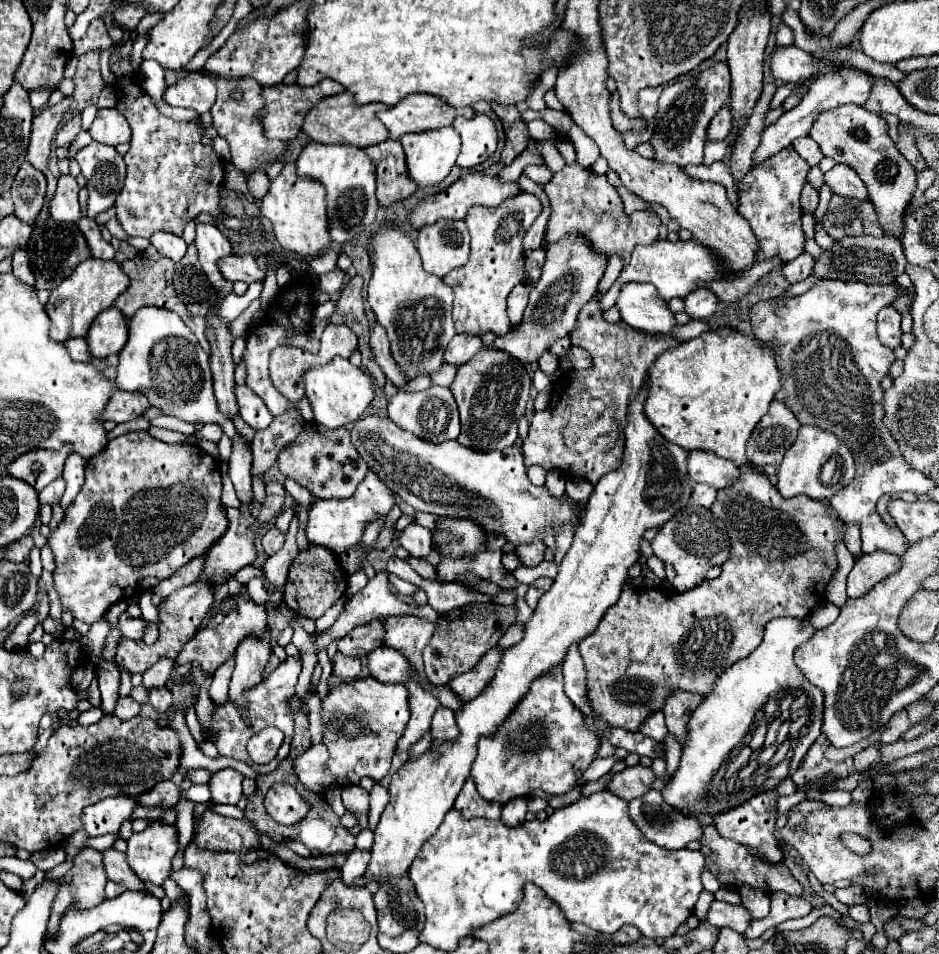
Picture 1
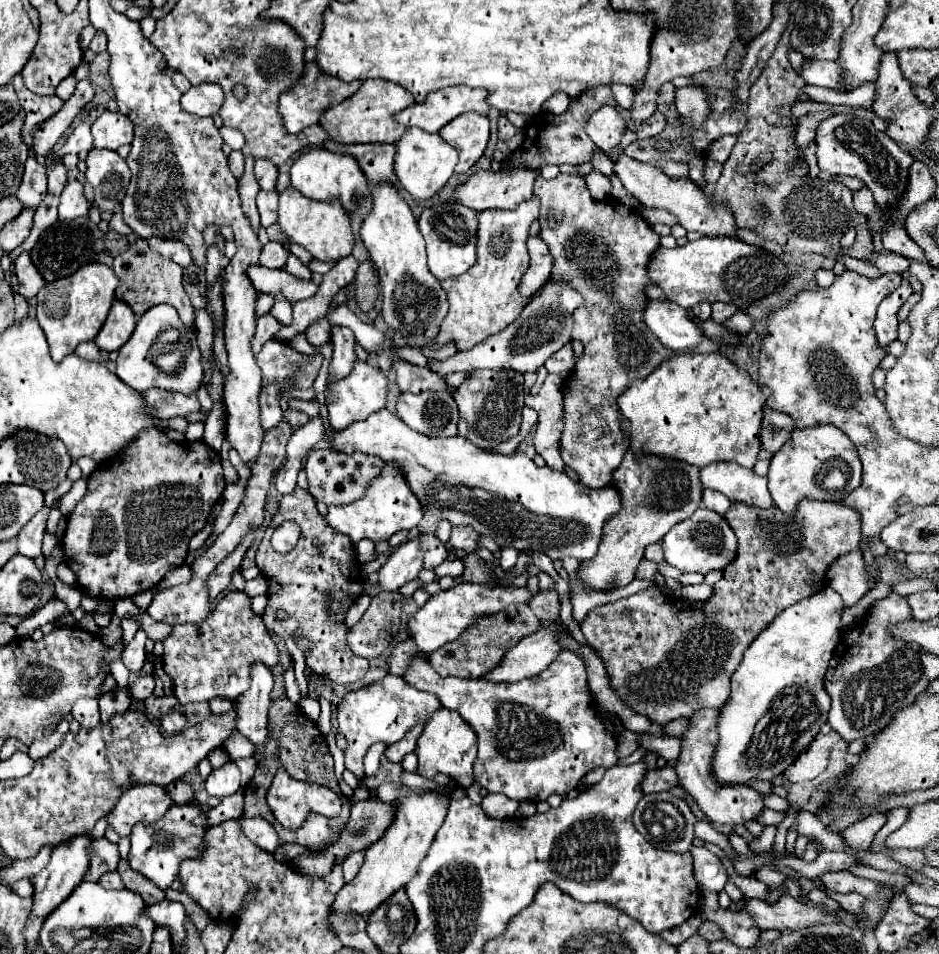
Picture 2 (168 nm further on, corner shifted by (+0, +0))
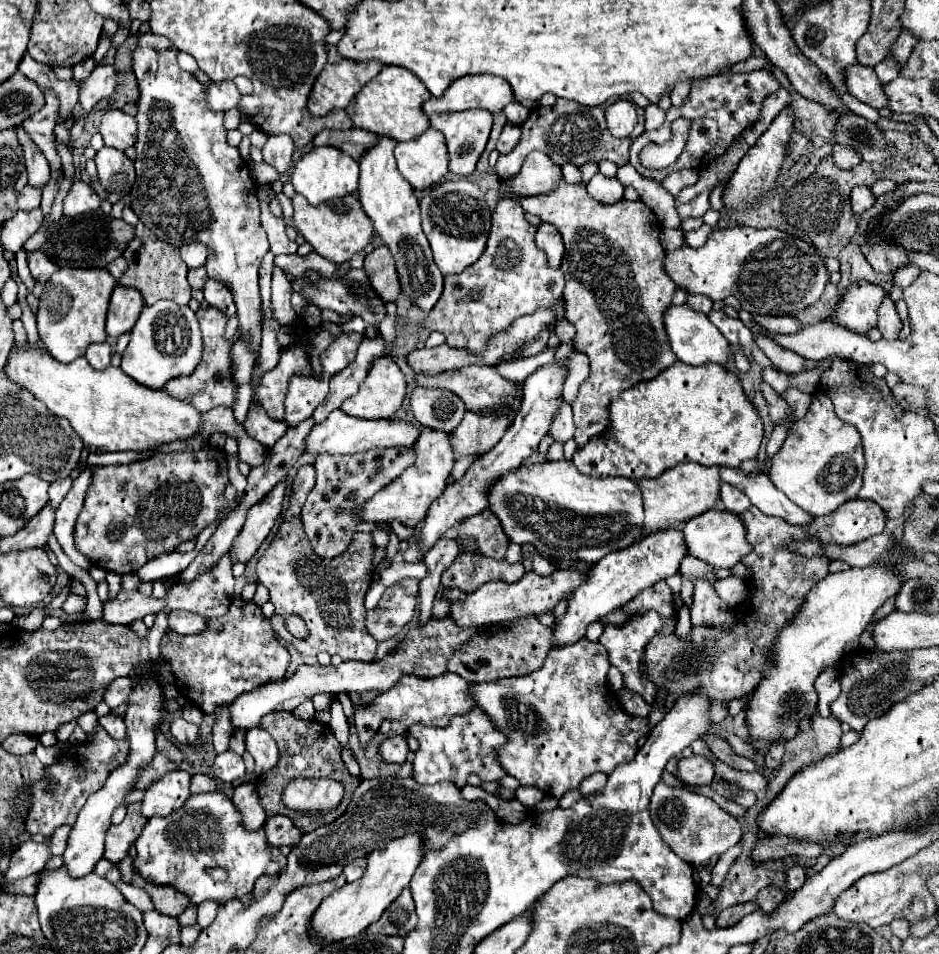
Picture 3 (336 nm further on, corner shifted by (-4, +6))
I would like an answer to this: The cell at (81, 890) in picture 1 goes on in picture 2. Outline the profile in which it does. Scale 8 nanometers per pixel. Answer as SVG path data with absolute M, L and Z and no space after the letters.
M106 837L96 839L90 847L90 869L84 877L84 881L98 881L104 873L108 871L116 871L118 867L118 845L108 841Z

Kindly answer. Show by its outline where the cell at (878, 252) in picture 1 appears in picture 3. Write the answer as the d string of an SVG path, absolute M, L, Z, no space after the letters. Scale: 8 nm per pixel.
M910 263L910 265L898 267L898 271L894 273L894 281L896 281L898 285L902 285L902 287L908 287L918 275L920 275L920 269Z

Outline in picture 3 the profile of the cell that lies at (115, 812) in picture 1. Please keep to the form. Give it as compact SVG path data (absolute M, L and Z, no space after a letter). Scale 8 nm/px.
M186 771L166 773L162 779L152 781L142 799L142 817L164 817L182 807L190 797L190 775Z

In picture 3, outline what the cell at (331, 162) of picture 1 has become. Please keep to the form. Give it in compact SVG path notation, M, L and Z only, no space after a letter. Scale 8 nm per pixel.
M314 147L296 161L290 181L296 193L302 193L310 205L318 205L322 201L358 193L358 163L350 155L342 153L340 149Z

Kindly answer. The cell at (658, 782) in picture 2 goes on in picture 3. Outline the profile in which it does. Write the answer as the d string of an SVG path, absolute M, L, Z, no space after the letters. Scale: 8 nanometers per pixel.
M690 755L678 761L676 779L684 785L708 785L714 779L714 767L706 757Z

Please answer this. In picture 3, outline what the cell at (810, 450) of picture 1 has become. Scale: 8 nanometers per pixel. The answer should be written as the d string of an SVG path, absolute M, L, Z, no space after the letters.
M814 393L808 413L790 427L780 453L772 459L768 475L774 487L806 513L826 515L858 495L862 473L864 453L858 429L836 417L832 401L824 393Z

